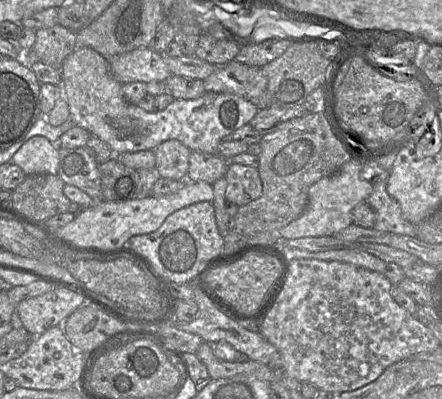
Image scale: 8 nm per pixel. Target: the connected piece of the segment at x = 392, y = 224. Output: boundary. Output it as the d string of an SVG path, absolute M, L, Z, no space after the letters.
M386 182L373 183L372 192L366 201L376 213L374 229L416 236L416 225L405 219L400 204L388 193Z

